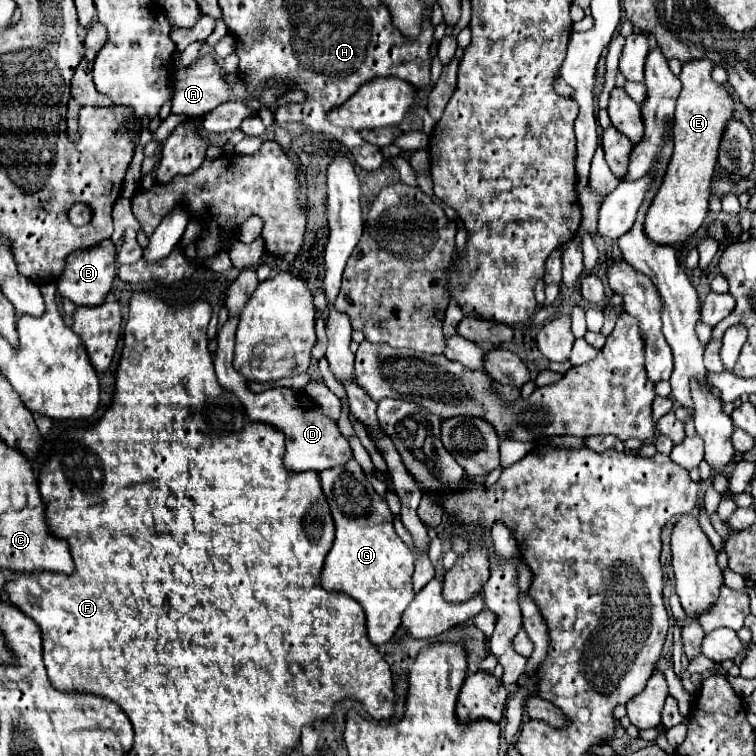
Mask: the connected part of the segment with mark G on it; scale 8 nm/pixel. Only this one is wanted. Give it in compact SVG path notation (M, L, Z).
M356 460L320 472L320 482L328 498L328 506L336 524L336 540L328 552L320 584L330 592L344 592L362 602L366 612L366 628L372 644L384 644L394 638L400 618L414 598L412 550L398 538L392 526L392 512L386 500L366 480Z

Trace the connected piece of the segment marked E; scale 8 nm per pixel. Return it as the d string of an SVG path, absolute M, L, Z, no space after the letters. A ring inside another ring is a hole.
M708 60L682 64L682 92L674 112L674 154L644 220L644 234L656 244L672 246L678 260L686 240L698 232L708 214L710 176L718 162L720 136L734 112L734 100L722 84L712 80L712 68L714 64Z

